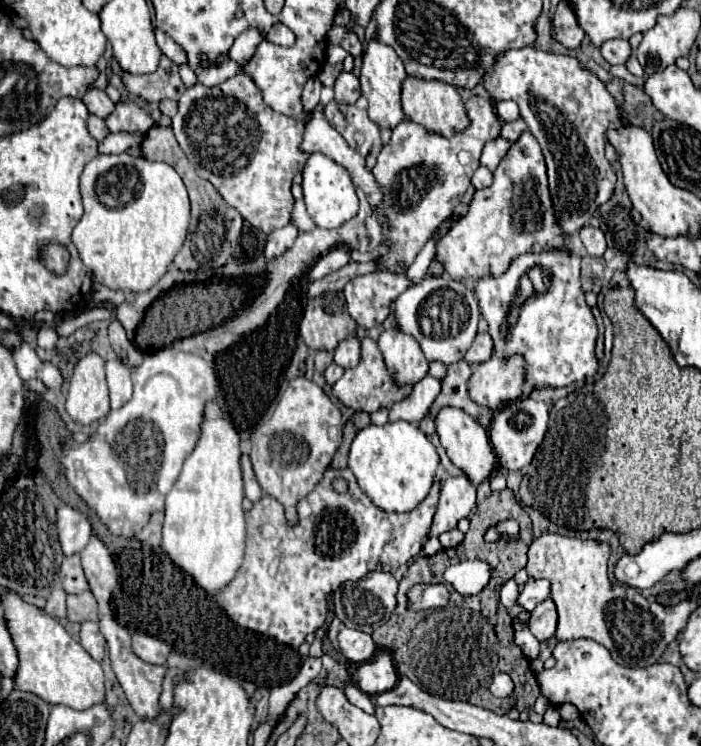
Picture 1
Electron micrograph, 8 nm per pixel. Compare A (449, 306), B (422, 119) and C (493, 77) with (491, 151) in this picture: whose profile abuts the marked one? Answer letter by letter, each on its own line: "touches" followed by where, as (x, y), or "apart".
A: apart
B: apart
C: apart

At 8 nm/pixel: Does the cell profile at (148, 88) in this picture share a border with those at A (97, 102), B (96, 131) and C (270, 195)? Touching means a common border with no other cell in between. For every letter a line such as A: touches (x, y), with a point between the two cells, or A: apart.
A: apart
B: apart
C: touches (181, 95)

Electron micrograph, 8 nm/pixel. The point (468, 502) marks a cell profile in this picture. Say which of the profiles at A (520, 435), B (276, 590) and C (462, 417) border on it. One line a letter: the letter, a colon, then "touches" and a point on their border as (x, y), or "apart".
A: apart
B: touches (436, 508)
C: touches (470, 480)

